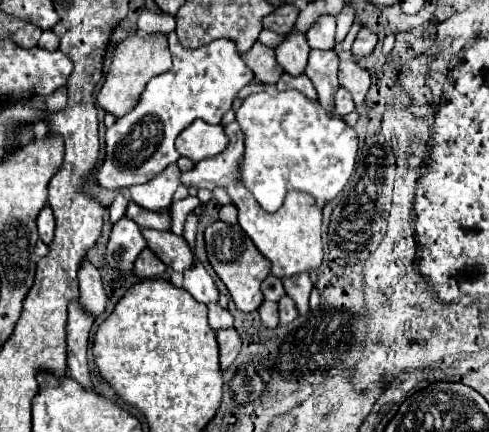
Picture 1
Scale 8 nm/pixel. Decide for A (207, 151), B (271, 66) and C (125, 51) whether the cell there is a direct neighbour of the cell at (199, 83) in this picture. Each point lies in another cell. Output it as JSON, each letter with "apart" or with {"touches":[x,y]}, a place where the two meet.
{"A":{"touches":[187,127]},"B":{"touches":[247,67]},"C":{"touches":[152,76]}}

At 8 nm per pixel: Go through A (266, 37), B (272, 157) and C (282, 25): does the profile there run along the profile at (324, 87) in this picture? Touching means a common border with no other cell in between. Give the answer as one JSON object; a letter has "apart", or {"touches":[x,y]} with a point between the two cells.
{"A":"apart","B":{"touches":[324,106]},"C":"apart"}

